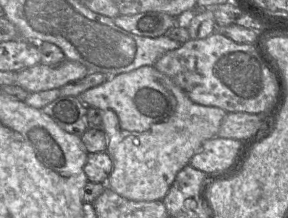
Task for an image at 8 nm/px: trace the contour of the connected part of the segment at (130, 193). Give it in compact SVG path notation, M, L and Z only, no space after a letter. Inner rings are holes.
M142 66L130 72L118 74L103 84L81 93L79 96L77 96L77 98L80 99L80 101L85 104L87 108L94 107L102 112L102 131L107 136L106 152L111 157L113 162L113 170L105 183L105 188L109 188L123 198L137 202L163 201L171 185L173 184L177 173L189 164L193 155L201 148L205 141L213 137L217 137L222 119L227 114L225 110L219 107L204 106L194 103L181 88L179 88L168 76L159 72L154 66Z

